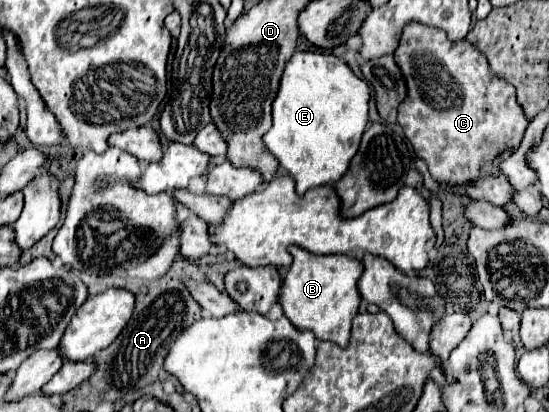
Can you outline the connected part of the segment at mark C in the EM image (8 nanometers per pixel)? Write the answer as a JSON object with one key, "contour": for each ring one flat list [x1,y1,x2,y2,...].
{"contour":[[422,23,404,25,398,49,394,51,394,61,408,87,406,99,398,105,398,123,412,143,416,157,428,165,432,179,446,185,466,185,478,177,498,175,498,165,518,149,530,123,518,107,514,85,496,73,492,75,492,71,488,71,488,59,468,39,452,41,442,29]]}

